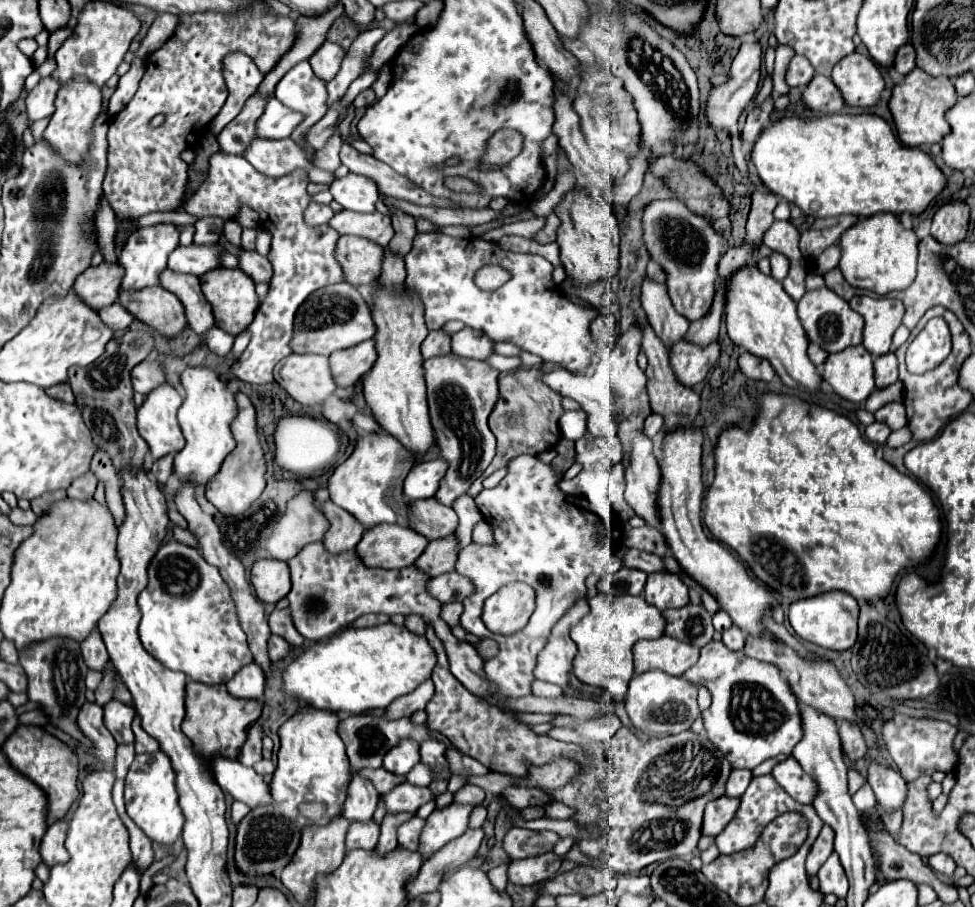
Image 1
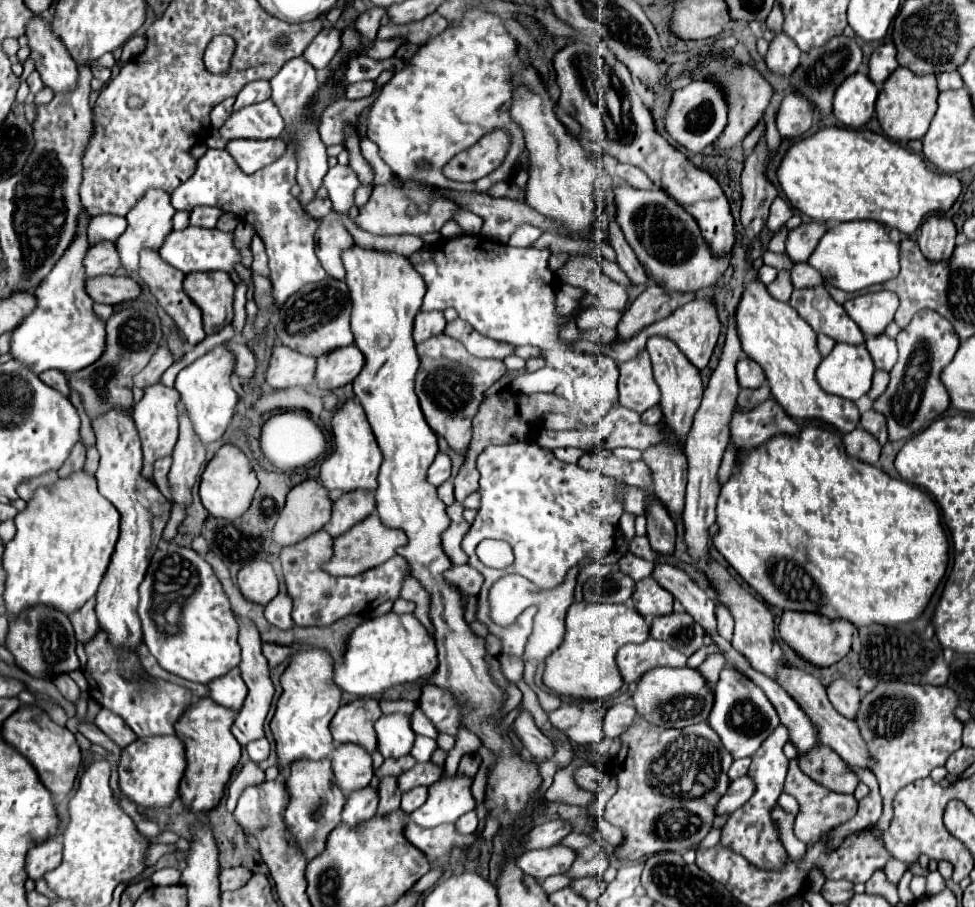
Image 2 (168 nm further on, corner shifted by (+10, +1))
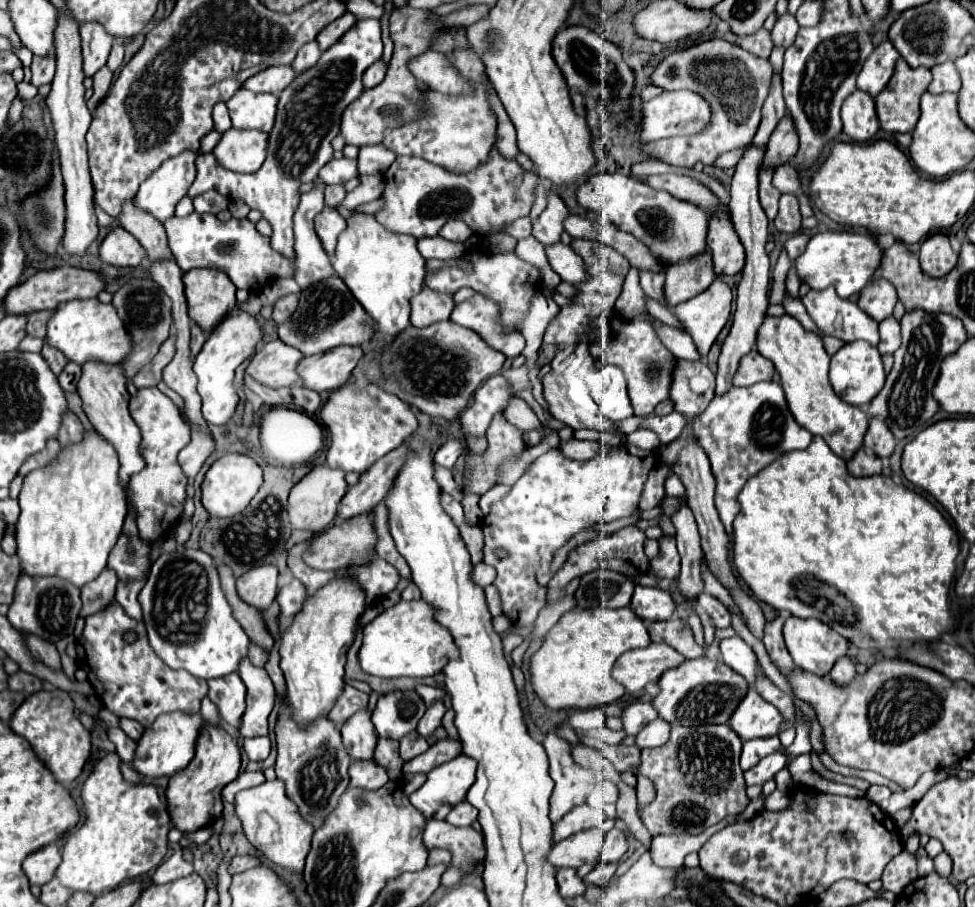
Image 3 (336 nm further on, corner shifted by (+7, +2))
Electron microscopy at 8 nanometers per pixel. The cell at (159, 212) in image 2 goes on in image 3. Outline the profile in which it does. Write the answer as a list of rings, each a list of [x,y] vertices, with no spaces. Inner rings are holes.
[[[186,149],[164,161],[164,165],[140,185],[136,195],[138,207],[152,213],[160,223],[172,217],[176,203],[186,195],[196,177],[196,157],[198,153]]]

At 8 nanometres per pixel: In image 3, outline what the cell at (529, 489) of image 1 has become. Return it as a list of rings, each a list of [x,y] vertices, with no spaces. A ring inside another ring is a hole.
[[[630,443],[618,445],[612,453],[602,453],[588,461],[572,461],[556,449],[550,449],[514,483],[510,495],[492,505],[482,523],[486,535],[484,563],[498,571],[494,585],[500,591],[504,615],[512,625],[526,627],[536,621],[538,611],[546,603],[546,589],[552,577],[550,561],[556,549],[572,535],[600,521],[634,515],[640,489],[654,461],[656,455],[652,451],[644,451]],[[498,549],[504,549],[508,555],[498,557]]]

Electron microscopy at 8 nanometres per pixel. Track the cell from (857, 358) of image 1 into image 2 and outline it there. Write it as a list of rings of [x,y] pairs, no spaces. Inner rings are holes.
[[[835,344],[829,356],[825,356],[817,368],[817,382],[825,392],[859,400],[871,388],[871,376],[875,372],[873,360],[865,350],[865,344]]]

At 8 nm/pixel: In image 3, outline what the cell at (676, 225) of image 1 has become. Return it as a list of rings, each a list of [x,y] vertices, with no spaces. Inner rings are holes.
[[[622,173],[592,175],[576,189],[576,201],[580,207],[592,209],[610,219],[620,231],[632,233],[636,239],[648,245],[662,263],[670,265],[706,251],[708,215],[700,207],[680,201],[666,191],[656,191],[636,177]]]

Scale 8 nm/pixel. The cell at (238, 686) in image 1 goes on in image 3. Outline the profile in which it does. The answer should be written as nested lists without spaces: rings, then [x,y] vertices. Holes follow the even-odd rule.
[[[230,673],[220,679],[208,681],[208,699],[218,707],[220,717],[232,727],[240,727],[242,723],[242,715],[246,709],[244,697],[246,687],[238,673]]]

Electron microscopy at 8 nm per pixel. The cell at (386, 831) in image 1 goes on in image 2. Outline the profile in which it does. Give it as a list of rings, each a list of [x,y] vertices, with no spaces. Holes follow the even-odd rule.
[[[383,778],[379,784],[379,808],[375,816],[381,818],[391,812],[397,812],[399,802],[401,802],[401,792],[397,790],[397,778]]]

